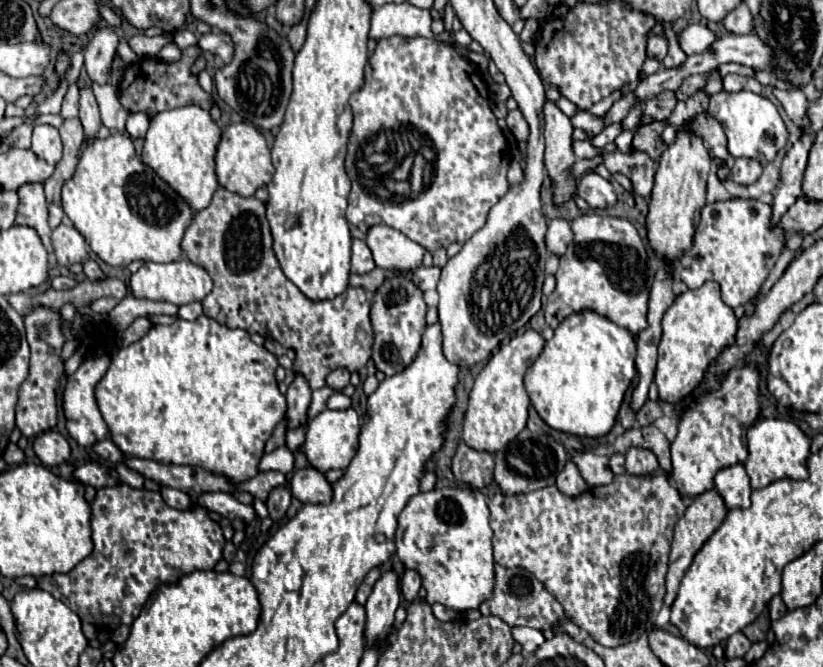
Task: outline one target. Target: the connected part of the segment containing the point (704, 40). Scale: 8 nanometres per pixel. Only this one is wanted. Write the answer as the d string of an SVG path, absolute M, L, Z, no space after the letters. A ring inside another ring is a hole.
M688 25L684 27L678 35L678 43L680 49L686 55L694 55L694 53L704 53L706 49L710 49L714 45L714 41L718 39L714 31L710 31L706 25Z

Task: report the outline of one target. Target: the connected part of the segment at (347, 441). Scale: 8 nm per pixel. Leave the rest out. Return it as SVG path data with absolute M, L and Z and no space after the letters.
M326 409L308 423L304 453L310 461L310 465L322 473L326 473L330 469L346 469L356 453L358 435L360 435L360 417L354 409L344 409L344 411Z

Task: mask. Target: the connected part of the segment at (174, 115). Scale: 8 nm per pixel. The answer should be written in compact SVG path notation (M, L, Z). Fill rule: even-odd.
M184 105L156 113L150 119L148 133L144 135L142 161L152 167L172 189L176 189L194 211L208 207L218 179L214 171L214 155L222 129L210 117L210 113L198 105Z

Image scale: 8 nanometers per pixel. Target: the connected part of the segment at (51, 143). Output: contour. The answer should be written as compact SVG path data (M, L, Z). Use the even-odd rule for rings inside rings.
M34 125L32 129L32 151L56 165L62 155L62 141L58 129L52 125Z

